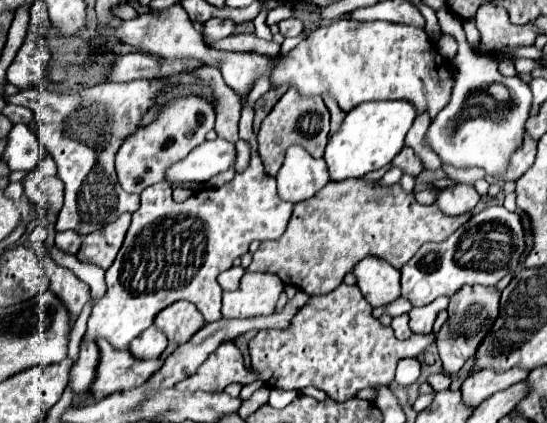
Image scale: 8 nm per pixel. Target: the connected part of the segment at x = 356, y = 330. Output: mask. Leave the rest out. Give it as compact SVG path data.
M340 285L332 293L310 297L310 301L296 313L292 325L284 331L258 331L258 335L248 343L252 369L258 373L258 379L264 381L268 389L304 389L306 385L314 385L322 389L330 399L344 403L360 389L372 385L390 385L394 381L396 363L406 357L418 357L424 349L434 343L434 333L430 335L412 335L410 339L398 341L390 327L384 327L378 319L372 317L372 307L362 297L358 285Z

